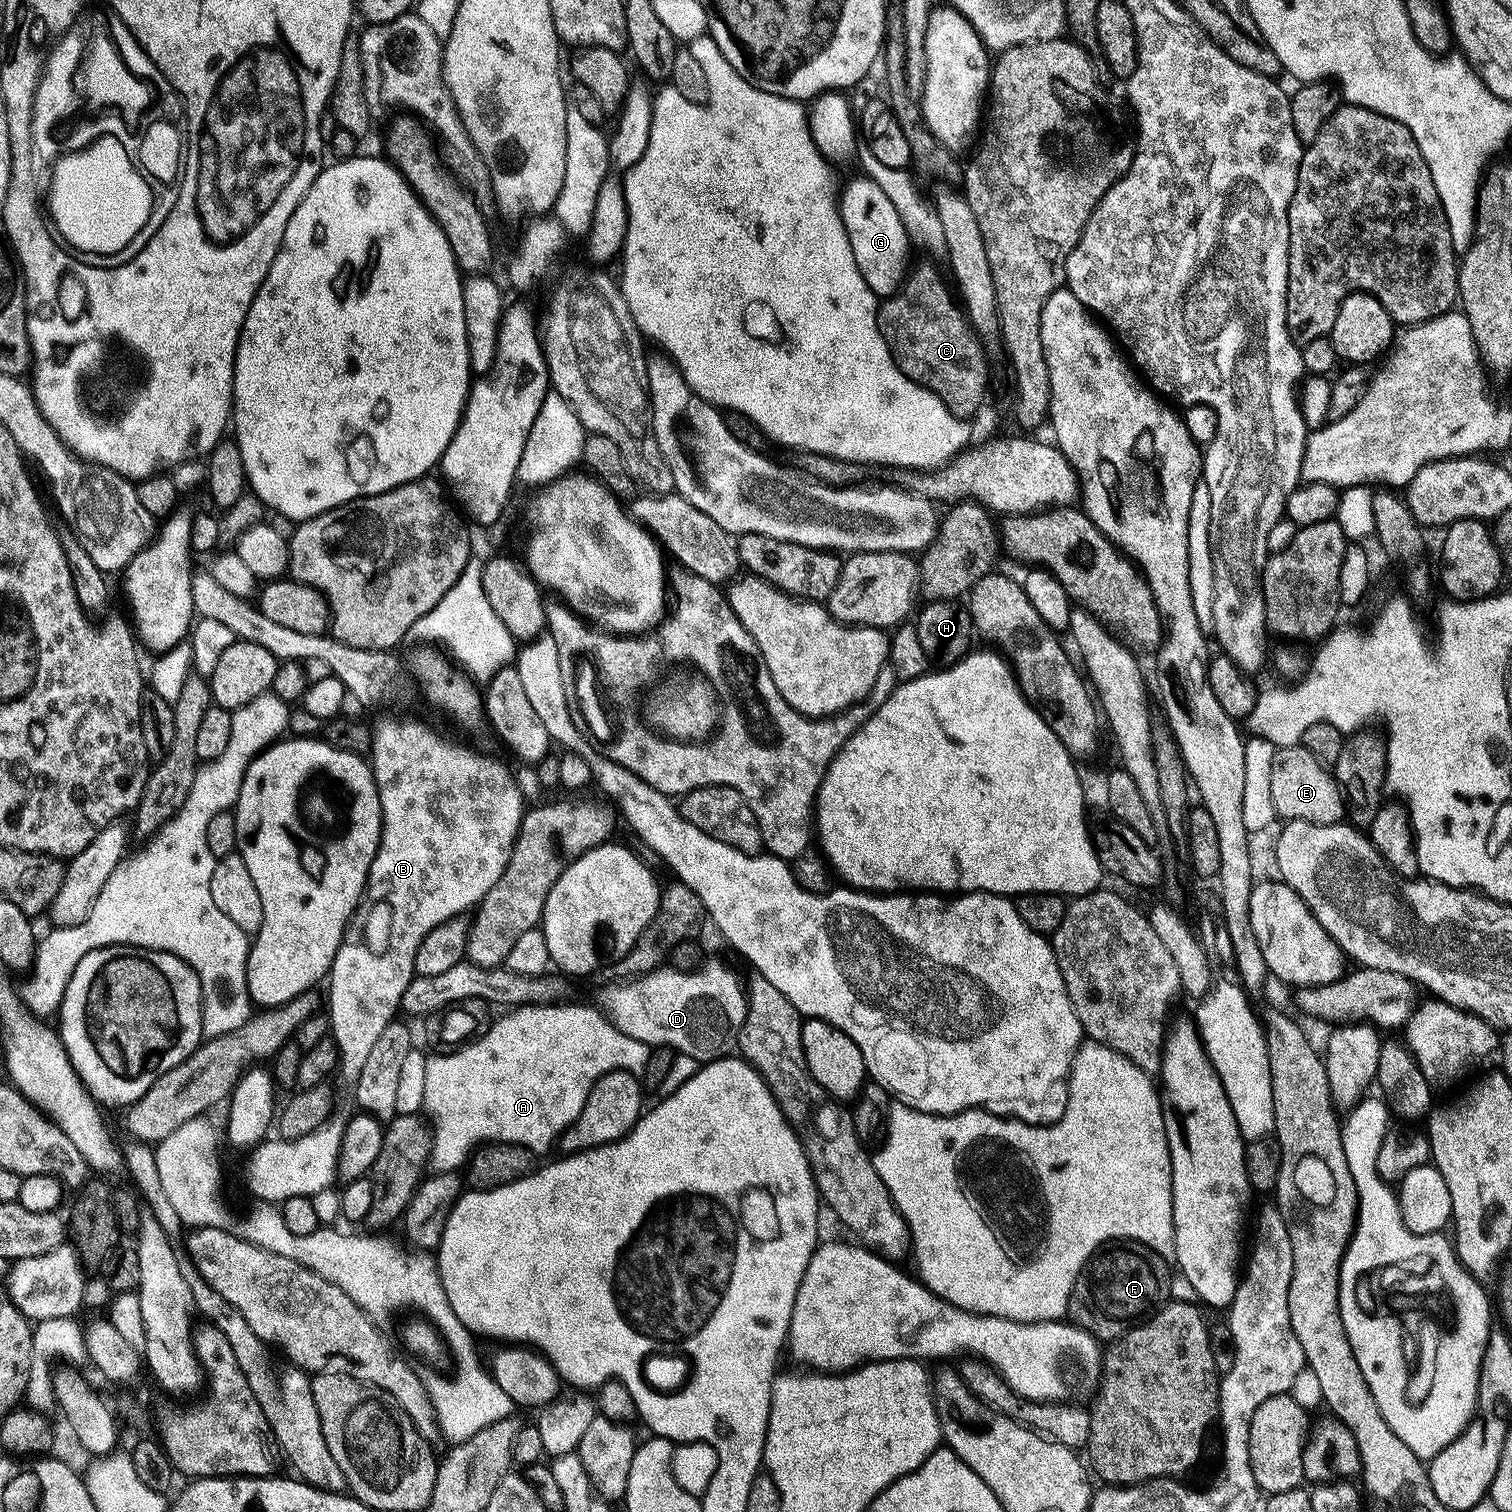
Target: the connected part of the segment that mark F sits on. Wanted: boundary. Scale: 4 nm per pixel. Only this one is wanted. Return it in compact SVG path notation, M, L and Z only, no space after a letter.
M1136 1240L1105 1244L1090 1257L1076 1280L1070 1294L1068 1316L1075 1327L1101 1342L1121 1340L1135 1328L1148 1323L1169 1303L1173 1279L1174 1272L1169 1261L1163 1260L1152 1248Z

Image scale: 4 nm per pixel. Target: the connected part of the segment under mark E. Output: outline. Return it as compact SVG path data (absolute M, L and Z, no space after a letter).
M1306 747L1281 748L1277 751L1270 792L1274 794L1274 810L1281 821L1301 820L1330 826L1345 819L1346 801L1335 775Z

